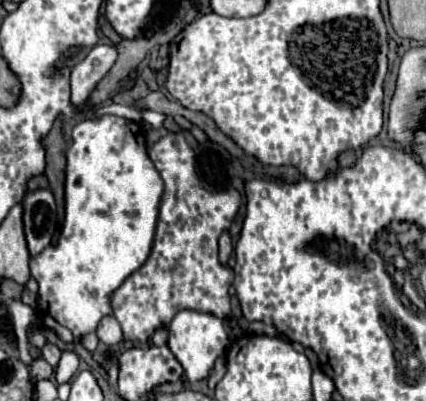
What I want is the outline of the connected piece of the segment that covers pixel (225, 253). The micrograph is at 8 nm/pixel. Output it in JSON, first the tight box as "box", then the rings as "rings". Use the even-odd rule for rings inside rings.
{"box":[219,232,233,264],"rings":[[[223,232],[221,238],[219,238],[219,258],[221,258],[221,264],[225,264],[229,260],[231,252],[233,252],[231,236],[229,236],[229,232]]]}

